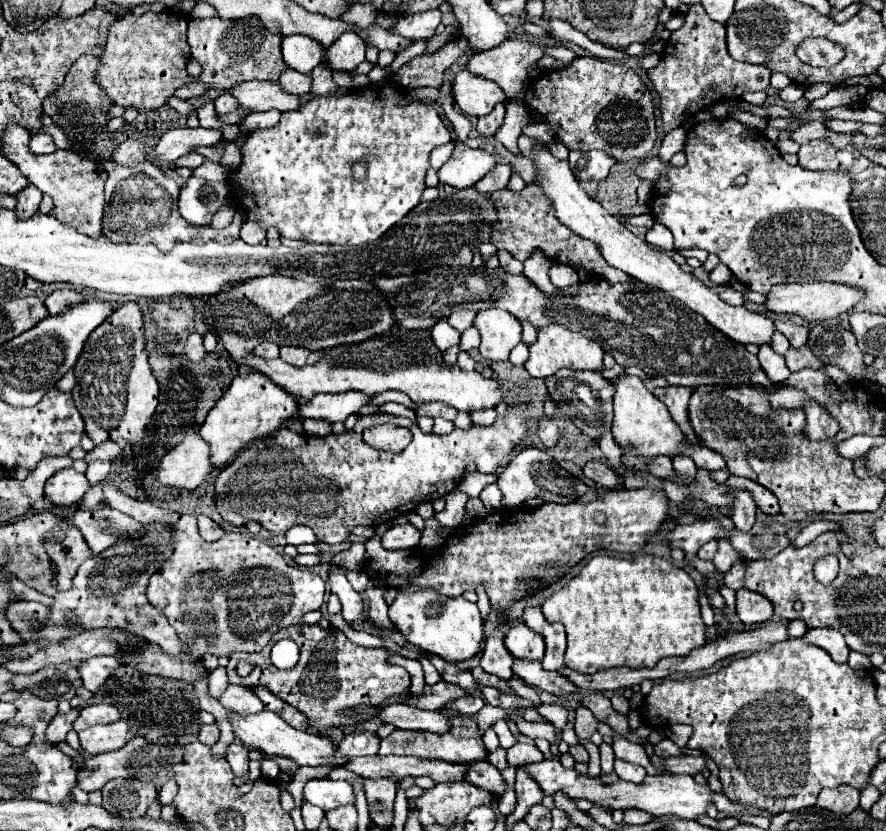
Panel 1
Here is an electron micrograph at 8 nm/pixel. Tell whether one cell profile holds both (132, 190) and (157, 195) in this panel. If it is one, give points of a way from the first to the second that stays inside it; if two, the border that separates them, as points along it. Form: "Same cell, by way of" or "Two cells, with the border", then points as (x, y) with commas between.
Same cell, by way of (144, 191)

